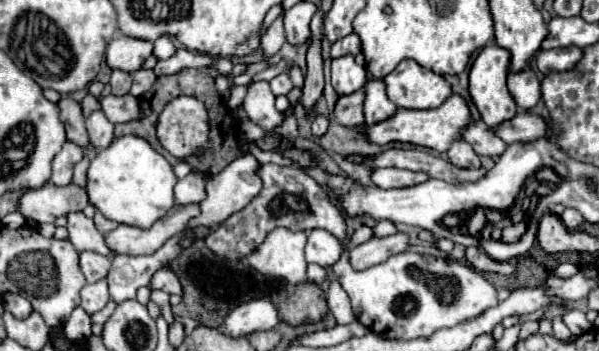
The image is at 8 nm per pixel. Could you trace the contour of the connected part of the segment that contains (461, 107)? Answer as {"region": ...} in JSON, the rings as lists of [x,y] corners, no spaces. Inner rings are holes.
{"region":[[[451,95],[441,107],[437,109],[427,109],[427,111],[411,111],[411,109],[397,109],[397,113],[387,119],[381,121],[373,127],[363,127],[363,131],[369,135],[371,141],[379,143],[379,145],[387,145],[391,141],[401,141],[401,143],[413,143],[413,145],[421,145],[427,149],[435,149],[435,151],[447,151],[449,145],[457,139],[461,139],[461,131],[473,121],[471,111],[467,101],[461,95]]]}

